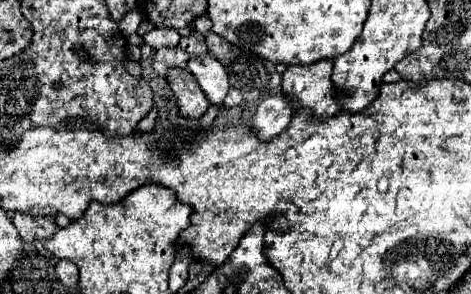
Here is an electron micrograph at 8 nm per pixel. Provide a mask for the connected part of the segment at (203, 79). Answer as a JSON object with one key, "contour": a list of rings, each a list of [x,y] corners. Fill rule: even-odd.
{"contour":[[[193,55],[187,61],[187,69],[195,75],[197,83],[205,91],[211,103],[223,103],[223,97],[229,91],[229,77],[223,65],[211,55]]]}

